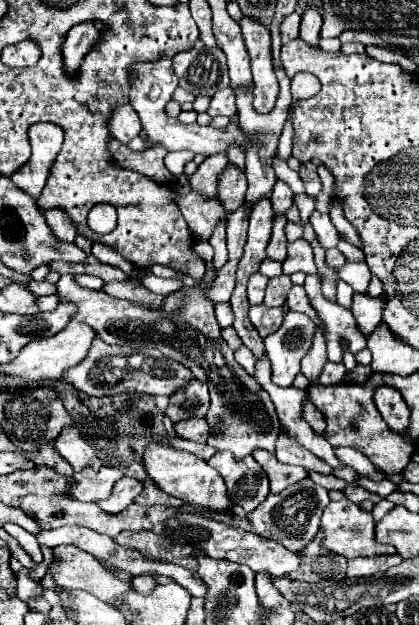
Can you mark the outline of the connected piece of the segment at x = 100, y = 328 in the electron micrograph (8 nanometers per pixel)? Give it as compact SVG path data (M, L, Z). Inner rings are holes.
M197 241L195 251L205 259L207 273L205 285L195 285L191 289L179 289L163 299L163 305L153 309L141 303L131 303L125 299L115 299L103 291L83 289L75 283L71 274L61 275L57 281L59 301L71 301L79 309L73 319L91 325L97 335L109 345L129 345L135 349L159 349L165 357L171 357L193 371L193 375L209 385L211 403L225 403L225 449L235 457L245 457L253 449L261 447L275 451L275 439L279 435L279 419L275 407L271 407L269 395L259 387L259 383L243 371L243 367L233 359L231 347L221 339L221 327L215 319L215 303L203 295L217 271L211 263L213 251L207 241Z

